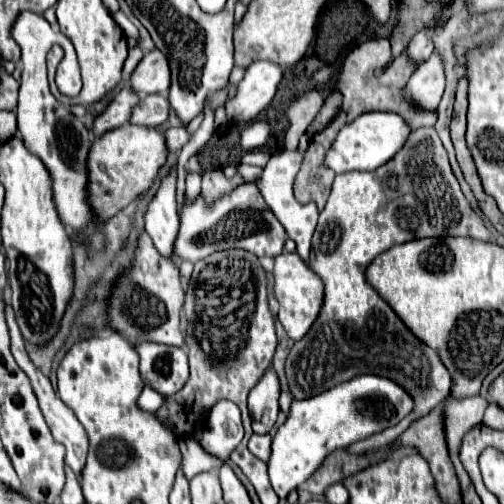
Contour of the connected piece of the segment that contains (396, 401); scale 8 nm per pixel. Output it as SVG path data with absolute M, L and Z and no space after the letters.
M357 375L351 381L339 383L317 397L293 401L287 421L273 437L271 459L267 463L275 493L279 499L285 499L287 493L303 483L331 451L397 425L413 409L415 403L401 385L377 375Z

